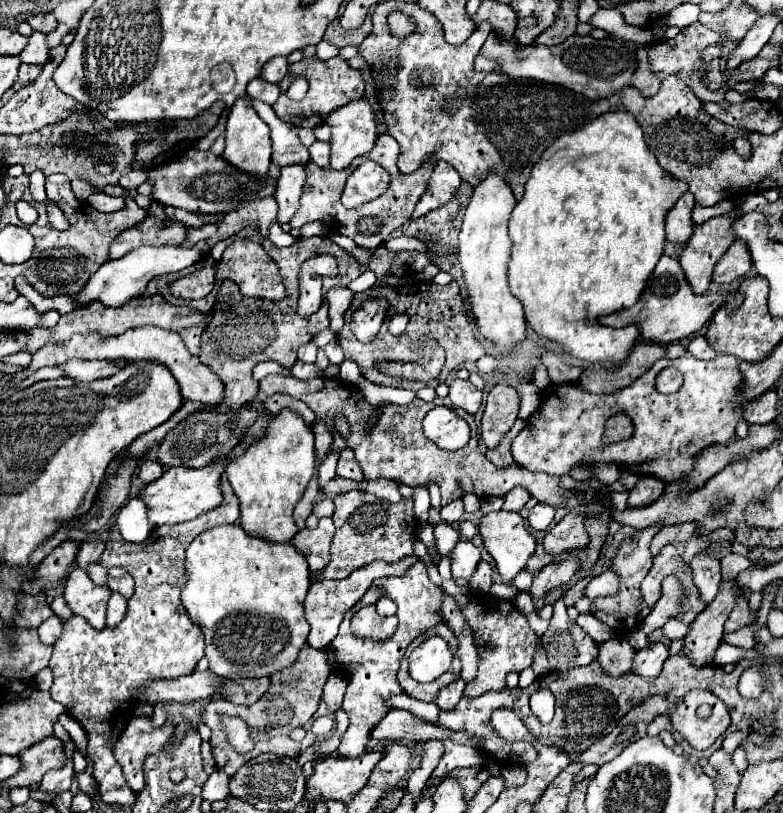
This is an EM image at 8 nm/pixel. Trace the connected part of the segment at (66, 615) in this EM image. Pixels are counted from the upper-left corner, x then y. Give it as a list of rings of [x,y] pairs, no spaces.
[[[56,597],[56,599],[50,603],[50,607],[52,607],[54,615],[58,615],[62,621],[66,621],[66,619],[70,619],[70,617],[72,617],[72,611],[68,609],[68,605],[66,605],[64,597]]]

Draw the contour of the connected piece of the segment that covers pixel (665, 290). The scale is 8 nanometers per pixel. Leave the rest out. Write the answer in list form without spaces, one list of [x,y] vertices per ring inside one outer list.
[[[662,255],[656,269],[646,281],[646,287],[638,299],[636,305],[616,311],[612,315],[604,315],[598,319],[602,325],[610,327],[626,327],[626,325],[636,325],[640,329],[640,337],[650,341],[650,343],[672,343],[676,339],[688,337],[690,333],[696,333],[704,327],[704,323],[714,315],[714,311],[720,305],[740,305],[740,297],[736,293],[720,293],[720,295],[694,295],[684,271],[680,269],[680,263],[668,255]]]

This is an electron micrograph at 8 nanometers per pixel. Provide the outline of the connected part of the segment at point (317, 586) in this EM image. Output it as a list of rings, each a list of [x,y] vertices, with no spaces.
[[[410,555],[404,557],[402,561],[396,563],[386,563],[386,561],[372,561],[370,565],[364,565],[362,569],[356,569],[350,577],[340,579],[340,581],[316,581],[310,585],[310,591],[306,595],[304,601],[304,609],[306,609],[306,619],[312,627],[310,635],[308,635],[308,645],[322,649],[326,645],[330,645],[330,641],[338,635],[338,627],[340,621],[344,619],[344,613],[368,591],[368,587],[372,585],[374,579],[382,579],[382,577],[400,577],[404,575],[420,557],[418,555]]]

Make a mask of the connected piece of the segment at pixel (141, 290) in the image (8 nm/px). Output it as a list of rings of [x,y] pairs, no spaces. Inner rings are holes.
[[[200,241],[200,245],[194,247],[180,247],[180,245],[160,245],[160,247],[152,247],[152,245],[142,245],[134,251],[130,251],[128,255],[114,259],[114,261],[106,261],[88,281],[88,285],[78,293],[76,301],[82,305],[88,305],[92,301],[100,301],[108,307],[122,307],[132,299],[138,299],[146,293],[148,283],[154,277],[160,275],[168,275],[168,273],[176,273],[180,269],[186,269],[190,265],[194,265],[196,261],[202,259],[202,253],[206,249],[206,241]]]

